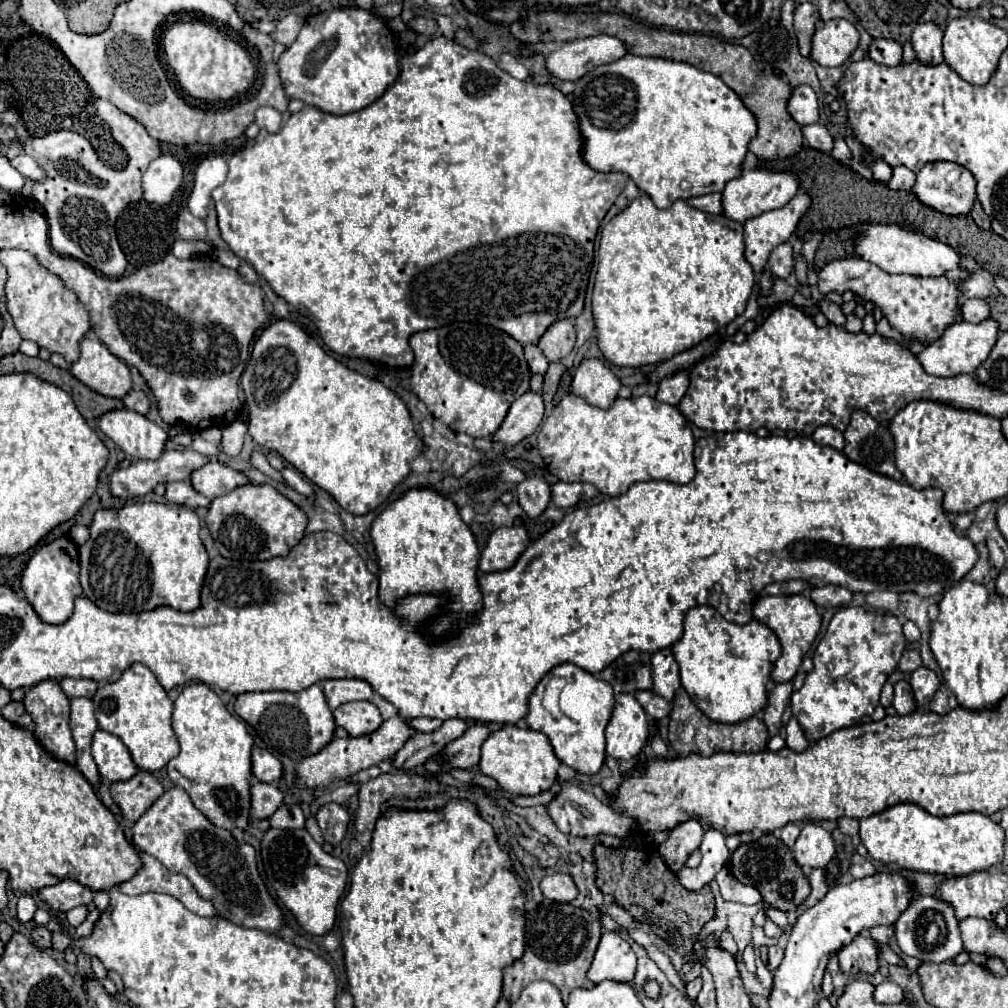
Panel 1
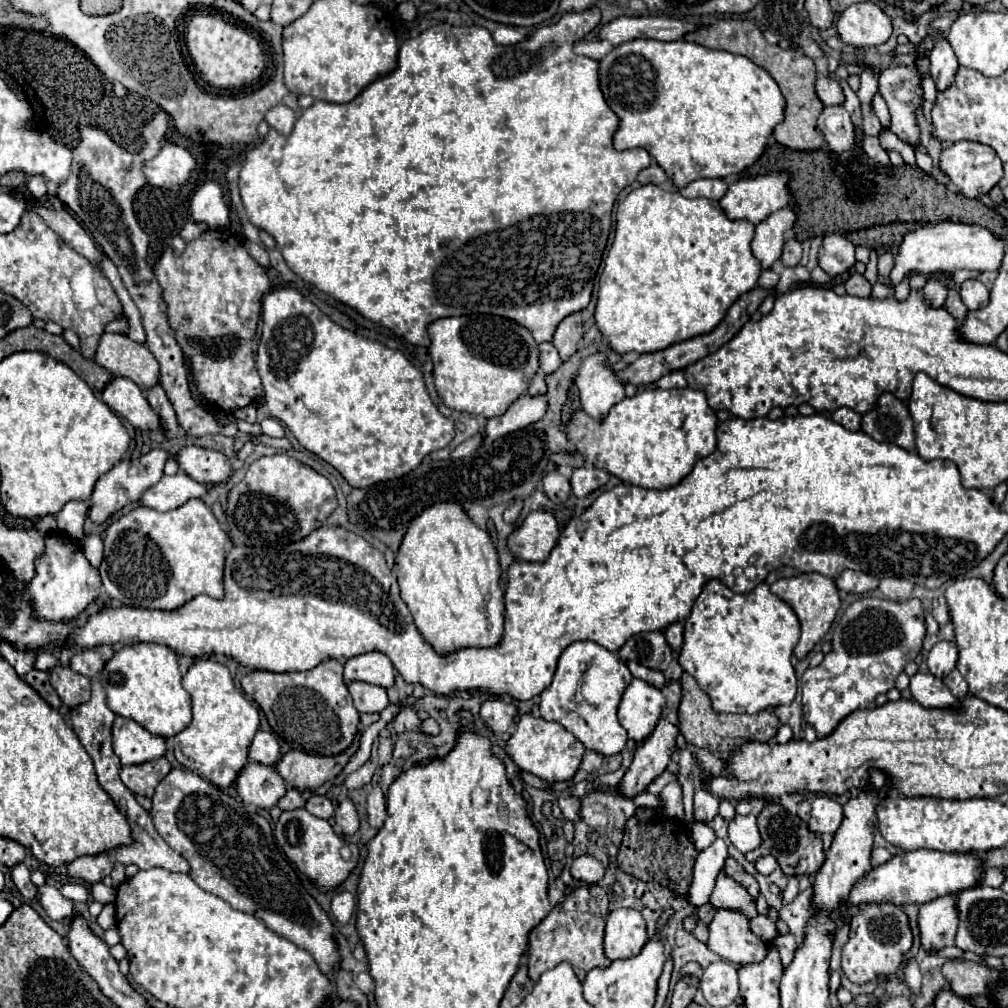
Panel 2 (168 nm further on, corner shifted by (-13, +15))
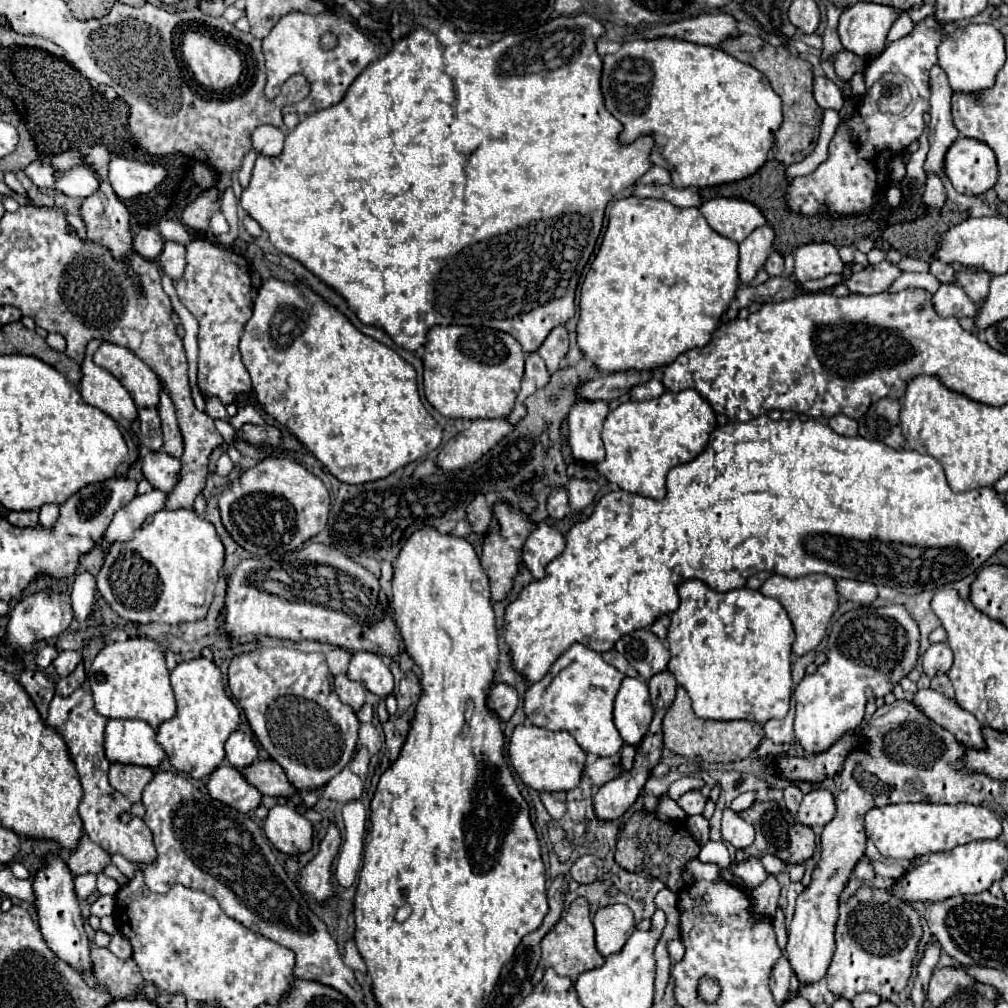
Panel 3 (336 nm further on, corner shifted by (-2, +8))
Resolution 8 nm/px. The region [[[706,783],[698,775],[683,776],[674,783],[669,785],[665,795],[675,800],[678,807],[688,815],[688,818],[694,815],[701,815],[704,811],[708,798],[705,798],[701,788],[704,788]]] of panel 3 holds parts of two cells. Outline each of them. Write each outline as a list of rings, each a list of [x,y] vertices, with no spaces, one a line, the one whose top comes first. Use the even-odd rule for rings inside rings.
[[[696,774],[694,776],[683,776],[669,785],[665,795],[677,802],[677,799],[681,798],[681,795],[684,795],[687,791],[700,790],[705,785],[704,779]]]
[[[692,789],[692,791],[687,791],[681,798],[677,799],[678,807],[681,807],[682,811],[688,815],[688,818],[694,815],[701,815],[704,811],[706,803],[708,803],[708,798],[705,798],[700,790]]]

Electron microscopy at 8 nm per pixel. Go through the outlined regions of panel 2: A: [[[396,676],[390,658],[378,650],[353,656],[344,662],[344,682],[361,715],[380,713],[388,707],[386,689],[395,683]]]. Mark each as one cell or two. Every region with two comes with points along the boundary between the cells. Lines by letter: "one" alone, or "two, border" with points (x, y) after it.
A: two, border (347, 685), (353, 680), (360, 680), (381, 685), (385, 689)

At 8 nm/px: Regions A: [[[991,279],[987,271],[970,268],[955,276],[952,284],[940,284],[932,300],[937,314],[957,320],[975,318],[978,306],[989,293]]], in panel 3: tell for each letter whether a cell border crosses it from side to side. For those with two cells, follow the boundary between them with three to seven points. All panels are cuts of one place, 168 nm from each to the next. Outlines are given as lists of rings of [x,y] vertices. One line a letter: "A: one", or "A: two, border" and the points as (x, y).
A: two, border (953, 283), (957, 284), (979, 304)

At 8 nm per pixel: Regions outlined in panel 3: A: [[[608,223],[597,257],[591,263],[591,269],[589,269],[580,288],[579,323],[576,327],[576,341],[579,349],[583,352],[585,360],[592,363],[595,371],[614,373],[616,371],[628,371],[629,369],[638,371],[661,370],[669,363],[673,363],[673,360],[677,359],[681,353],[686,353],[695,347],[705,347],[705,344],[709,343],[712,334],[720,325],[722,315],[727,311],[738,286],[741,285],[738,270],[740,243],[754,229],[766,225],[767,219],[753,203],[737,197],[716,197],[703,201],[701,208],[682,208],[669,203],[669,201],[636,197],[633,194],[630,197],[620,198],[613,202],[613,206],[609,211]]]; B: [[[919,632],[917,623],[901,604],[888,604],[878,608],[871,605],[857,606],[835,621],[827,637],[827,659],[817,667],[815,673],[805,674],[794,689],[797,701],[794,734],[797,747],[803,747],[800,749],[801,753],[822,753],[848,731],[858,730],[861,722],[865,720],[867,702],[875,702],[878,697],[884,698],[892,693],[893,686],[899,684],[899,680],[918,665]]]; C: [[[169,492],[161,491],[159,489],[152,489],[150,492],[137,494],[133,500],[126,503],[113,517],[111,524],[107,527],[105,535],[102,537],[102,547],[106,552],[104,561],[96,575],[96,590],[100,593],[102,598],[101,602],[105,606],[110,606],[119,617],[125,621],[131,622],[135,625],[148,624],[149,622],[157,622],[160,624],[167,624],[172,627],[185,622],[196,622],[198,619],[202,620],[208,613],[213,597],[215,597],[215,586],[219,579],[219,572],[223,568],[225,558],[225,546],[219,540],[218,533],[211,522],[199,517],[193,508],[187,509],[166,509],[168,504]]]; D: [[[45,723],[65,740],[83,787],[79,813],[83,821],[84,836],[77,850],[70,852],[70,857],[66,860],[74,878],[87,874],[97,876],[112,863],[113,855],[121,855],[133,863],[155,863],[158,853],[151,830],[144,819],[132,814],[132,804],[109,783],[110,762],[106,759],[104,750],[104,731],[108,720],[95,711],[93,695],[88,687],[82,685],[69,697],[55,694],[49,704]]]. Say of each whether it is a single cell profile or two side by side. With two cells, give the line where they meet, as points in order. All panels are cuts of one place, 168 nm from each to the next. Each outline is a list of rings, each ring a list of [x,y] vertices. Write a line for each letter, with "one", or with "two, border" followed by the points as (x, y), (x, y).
A: two, border (700, 208), (700, 212), (712, 228), (732, 238), (739, 244)
B: one
C: two, border (165, 509), (151, 514), (133, 532), (129, 539), (114, 541), (105, 551)
D: two, border (84, 834), (97, 845), (110, 856)

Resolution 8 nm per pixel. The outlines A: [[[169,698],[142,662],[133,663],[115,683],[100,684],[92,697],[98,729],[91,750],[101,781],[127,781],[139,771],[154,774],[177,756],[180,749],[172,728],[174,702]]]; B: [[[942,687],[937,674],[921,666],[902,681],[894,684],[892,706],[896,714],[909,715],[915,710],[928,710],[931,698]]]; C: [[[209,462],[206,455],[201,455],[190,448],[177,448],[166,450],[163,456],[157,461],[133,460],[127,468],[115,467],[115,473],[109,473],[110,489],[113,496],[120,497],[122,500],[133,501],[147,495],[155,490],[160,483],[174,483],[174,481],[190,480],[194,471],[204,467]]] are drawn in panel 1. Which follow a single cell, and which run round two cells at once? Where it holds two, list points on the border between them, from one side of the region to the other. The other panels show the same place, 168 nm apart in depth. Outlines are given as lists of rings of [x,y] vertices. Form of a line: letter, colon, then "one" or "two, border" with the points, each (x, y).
A: two, border (98, 728), (114, 734), (123, 743), (130, 754), (130, 758), (140, 770)
B: two, border (907, 678), (912, 694), (916, 709)
C: one

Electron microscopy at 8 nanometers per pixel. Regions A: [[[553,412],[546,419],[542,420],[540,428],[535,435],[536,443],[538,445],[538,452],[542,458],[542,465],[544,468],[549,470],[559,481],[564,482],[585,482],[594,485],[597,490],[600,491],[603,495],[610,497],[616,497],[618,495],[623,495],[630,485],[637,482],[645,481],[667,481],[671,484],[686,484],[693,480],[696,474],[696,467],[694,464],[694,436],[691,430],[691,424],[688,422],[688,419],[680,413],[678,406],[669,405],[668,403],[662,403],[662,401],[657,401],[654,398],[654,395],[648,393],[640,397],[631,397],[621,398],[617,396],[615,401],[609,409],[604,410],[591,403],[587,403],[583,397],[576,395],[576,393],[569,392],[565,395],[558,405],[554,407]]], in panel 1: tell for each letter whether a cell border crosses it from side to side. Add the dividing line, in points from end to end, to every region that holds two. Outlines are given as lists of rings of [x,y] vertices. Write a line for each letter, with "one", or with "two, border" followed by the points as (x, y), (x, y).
A: one

